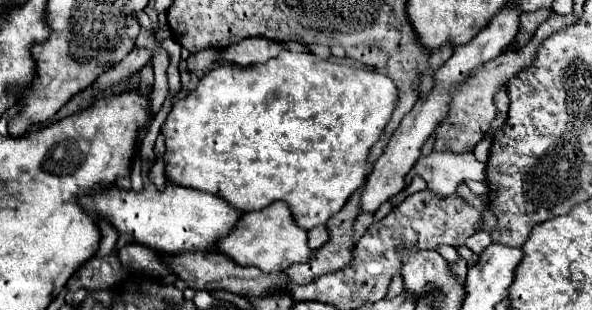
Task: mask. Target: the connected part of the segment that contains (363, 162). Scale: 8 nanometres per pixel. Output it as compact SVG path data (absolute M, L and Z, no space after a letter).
M282 51L278 57L262 63L262 65L252 65L252 67L220 65L220 67L214 67L212 71L208 71L200 79L200 83L194 91L190 91L184 99L178 99L174 103L172 111L166 117L166 133L164 133L164 125L160 129L166 139L166 163L164 163L166 179L174 185L184 185L190 189L206 191L206 193L218 195L222 199L228 199L228 203L242 213L264 209L274 201L284 201L290 207L290 213L294 215L294 221L298 223L298 227L310 231L312 227L322 225L330 217L334 217L344 207L344 203L350 199L350 195L370 175L370 171L372 171L372 165L368 163L370 147L380 139L386 123L390 121L394 105L396 105L396 85L386 75L378 75L376 71L370 71L370 69L358 69L358 67L348 67L348 65L340 65L340 63L330 63L330 61L316 57L314 53Z

